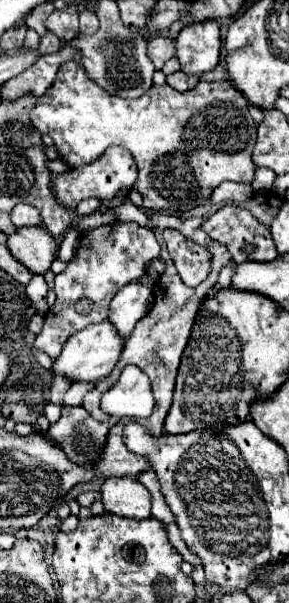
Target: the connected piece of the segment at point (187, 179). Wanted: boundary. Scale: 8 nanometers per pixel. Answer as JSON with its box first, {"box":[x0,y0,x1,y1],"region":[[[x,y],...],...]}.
{"box":[29,62,257,214],"region":[[[67,62],[59,68],[51,88],[41,98],[37,98],[29,118],[37,132],[53,138],[59,160],[63,160],[69,168],[81,168],[93,162],[109,146],[121,146],[129,150],[139,170],[139,178],[133,188],[143,196],[143,206],[149,210],[169,210],[175,214],[191,212],[193,208],[201,206],[221,182],[233,180],[251,184],[255,176],[251,150],[257,140],[257,128],[249,114],[249,100],[239,94],[239,90],[229,80],[199,82],[187,92],[177,92],[167,84],[151,86],[151,90],[141,98],[123,100],[93,82],[85,68],[75,62]]]}

